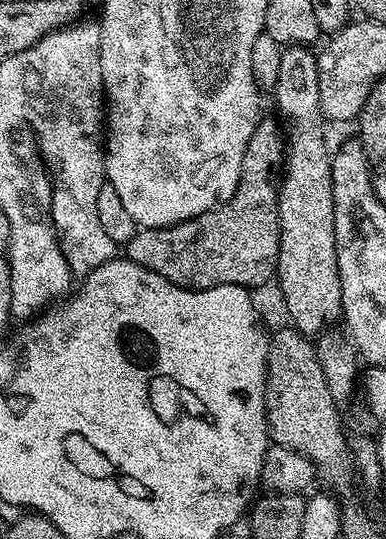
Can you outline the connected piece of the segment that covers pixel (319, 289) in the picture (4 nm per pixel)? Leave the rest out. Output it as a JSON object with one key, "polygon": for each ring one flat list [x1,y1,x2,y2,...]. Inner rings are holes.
{"polygon":[[293,44,283,48,277,86,273,90,279,107,278,119,285,125,285,163,281,169,279,186,279,267,277,281,287,316,296,330,308,338,318,337,340,323,343,315,341,274,338,273,338,250,335,247,333,226,333,186,331,185,331,157,327,140,323,137,325,117,319,109,317,90,318,55,310,47]]}

